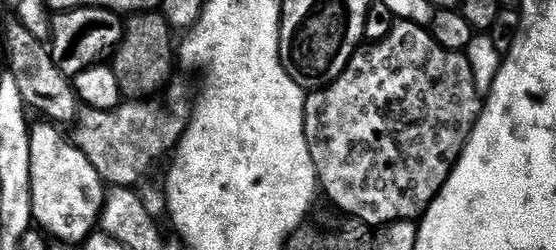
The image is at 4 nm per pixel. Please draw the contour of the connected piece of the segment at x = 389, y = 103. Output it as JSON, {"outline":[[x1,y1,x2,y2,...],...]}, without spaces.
{"outline":[[398,20,396,25,390,31,390,34,381,41,374,41,368,47,362,48,355,56,351,59,351,63,343,71,343,75,339,75,339,79,335,79,329,85,318,88,316,91,310,92,305,99,305,133,309,136,309,144,313,146,313,158,317,164,317,180,320,188,338,205,342,214,358,217,360,221,364,221,366,225,370,227,384,227,389,224,390,221,411,221,420,218,429,209,430,203,439,195,439,191,443,191,443,187,447,183,447,179,451,175,451,171,457,166,457,161,461,158,461,153,465,149,465,145,469,141,469,136,472,135,473,129,477,126,477,121,481,117,481,111,483,108,483,97,479,93,479,90,475,83,475,75,472,71,472,65,469,62,468,57,464,52,448,49,443,47,433,38,432,32,424,25,416,25,413,21]]}

